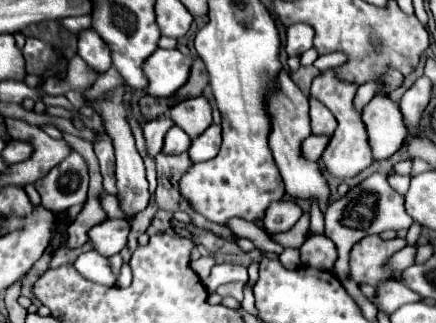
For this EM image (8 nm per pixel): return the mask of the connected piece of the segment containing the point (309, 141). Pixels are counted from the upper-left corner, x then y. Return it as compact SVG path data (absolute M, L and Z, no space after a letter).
M308 136L304 142L302 142L302 156L306 156L306 160L318 160L320 154L324 152L328 144L328 136Z

